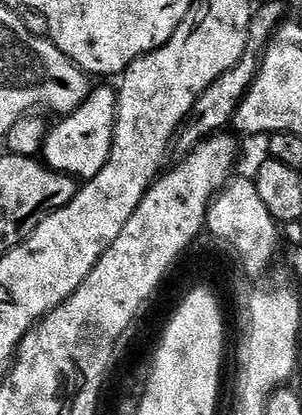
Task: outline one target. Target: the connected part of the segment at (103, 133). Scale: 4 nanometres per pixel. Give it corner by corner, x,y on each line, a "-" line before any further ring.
102,83
99,87
91,88
88,99
74,113
65,114
58,126
51,128
46,134
46,141
42,144
40,154
41,160
50,169
57,173
67,173
72,178
81,179
83,182
92,180
96,175
100,175
104,163
108,163
108,155
112,151
112,139
114,138
114,124
118,114
118,95
113,88
109,89
109,84

